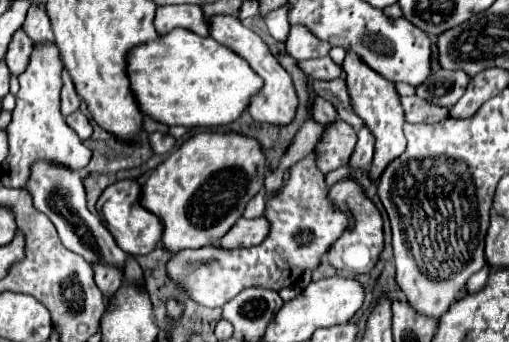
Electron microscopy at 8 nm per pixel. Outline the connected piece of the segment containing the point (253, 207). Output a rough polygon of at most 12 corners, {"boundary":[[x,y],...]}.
{"boundary":[[266,195],[250,199],[244,217],[254,219],[264,213]]}

